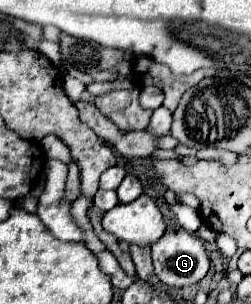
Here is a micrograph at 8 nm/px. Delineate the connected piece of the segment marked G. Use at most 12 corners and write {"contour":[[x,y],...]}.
{"contour":[[186,230],[154,242],[160,282],[200,282],[210,268],[204,242]]}

